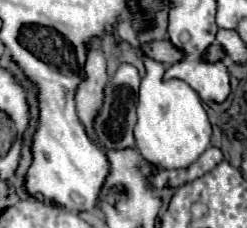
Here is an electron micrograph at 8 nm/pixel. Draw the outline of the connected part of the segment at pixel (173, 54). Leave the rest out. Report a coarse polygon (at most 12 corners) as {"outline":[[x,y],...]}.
{"outline":[[151,40],[143,52],[161,64],[175,64],[183,54],[169,40]]}

